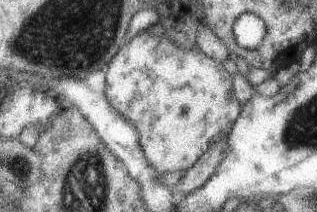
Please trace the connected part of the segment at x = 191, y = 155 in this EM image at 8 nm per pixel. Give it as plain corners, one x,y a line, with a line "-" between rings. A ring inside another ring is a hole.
143,30
122,46
105,70
105,94
111,105
137,126
149,163
163,175
169,171
190,170
206,155
213,143
230,135
244,109
235,97
233,81
233,75
223,67
223,63
209,57
199,47
186,50
165,34
157,37

